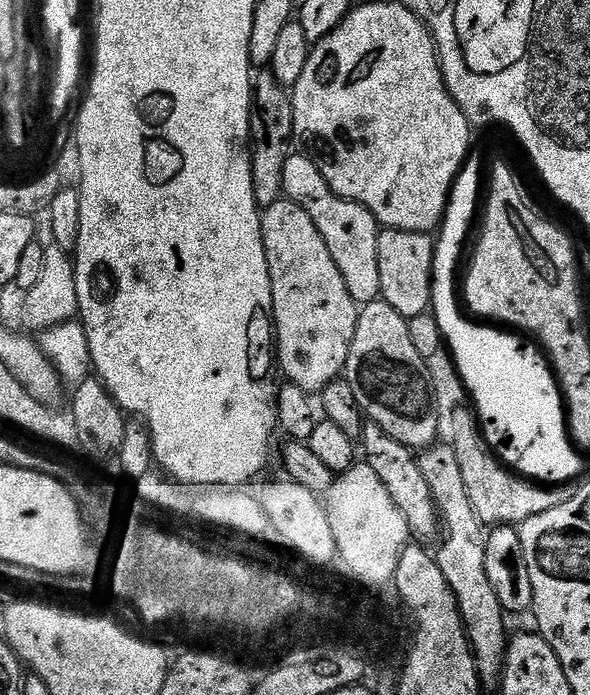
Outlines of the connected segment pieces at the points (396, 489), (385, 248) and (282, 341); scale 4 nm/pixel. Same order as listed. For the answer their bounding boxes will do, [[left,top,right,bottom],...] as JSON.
[[358,422,438,538],[378,228,434,317],[260,198,360,393]]

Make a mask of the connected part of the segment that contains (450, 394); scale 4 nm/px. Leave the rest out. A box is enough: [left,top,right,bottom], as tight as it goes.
[430,366,572,526]

